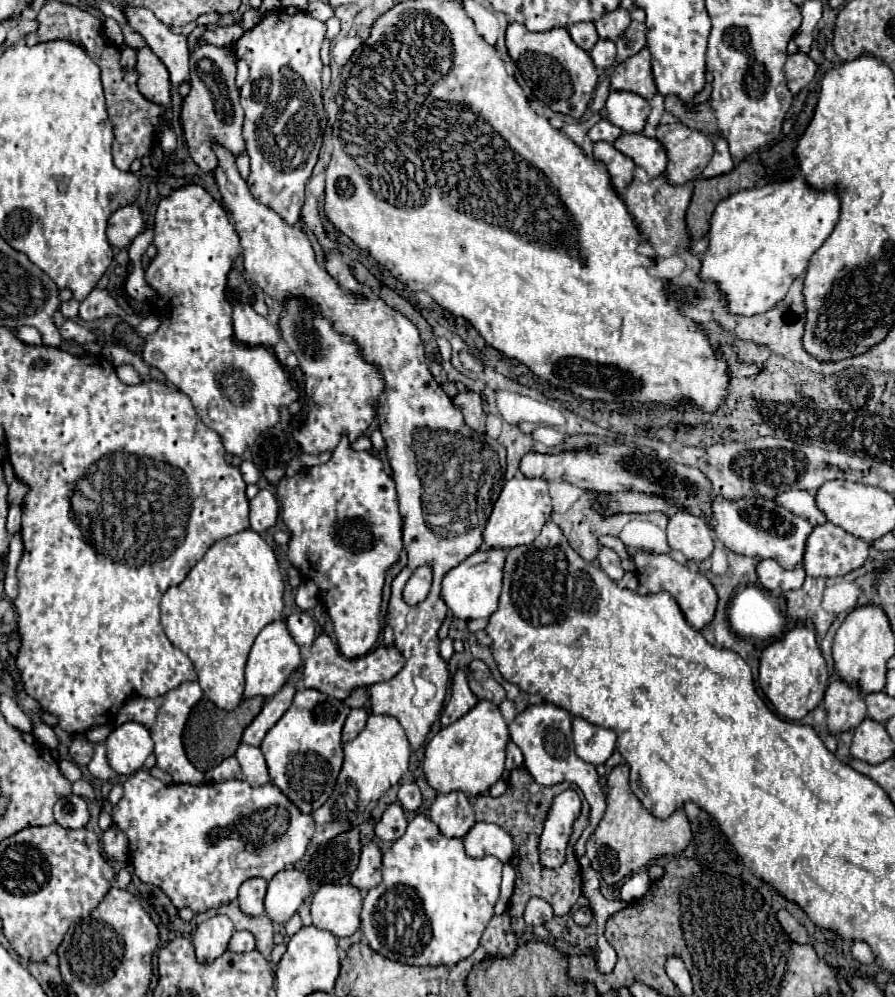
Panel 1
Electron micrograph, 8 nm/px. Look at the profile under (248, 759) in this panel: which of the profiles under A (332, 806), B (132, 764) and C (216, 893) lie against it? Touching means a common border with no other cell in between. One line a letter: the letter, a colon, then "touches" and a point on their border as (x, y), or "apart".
A: apart
B: apart
C: touches (253, 785)

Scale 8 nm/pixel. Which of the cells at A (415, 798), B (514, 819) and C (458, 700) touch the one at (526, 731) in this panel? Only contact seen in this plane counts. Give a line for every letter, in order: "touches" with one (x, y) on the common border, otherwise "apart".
A: apart
B: touches (560, 782)
C: apart

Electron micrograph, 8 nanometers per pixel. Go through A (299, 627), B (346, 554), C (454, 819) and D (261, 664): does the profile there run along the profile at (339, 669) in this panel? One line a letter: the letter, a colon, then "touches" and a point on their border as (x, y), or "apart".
A: touches (311, 643)
B: touches (355, 657)
C: apart
D: touches (302, 661)

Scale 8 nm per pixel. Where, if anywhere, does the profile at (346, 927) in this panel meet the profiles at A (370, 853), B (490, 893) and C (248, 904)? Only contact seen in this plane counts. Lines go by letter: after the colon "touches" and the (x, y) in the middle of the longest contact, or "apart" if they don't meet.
A: touches (355, 886)
B: touches (361, 911)
C: apart

